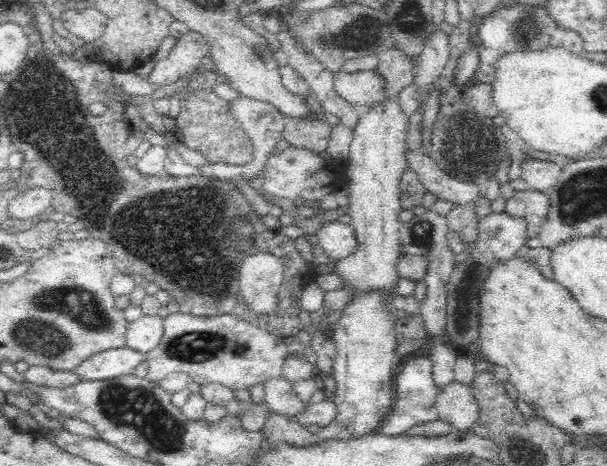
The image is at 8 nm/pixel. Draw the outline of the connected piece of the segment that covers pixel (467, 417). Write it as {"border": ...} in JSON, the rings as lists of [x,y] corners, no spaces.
{"border":[[[456,382],[439,393],[435,406],[438,419],[450,424],[453,429],[473,429],[479,416],[479,405],[471,387]]]}

